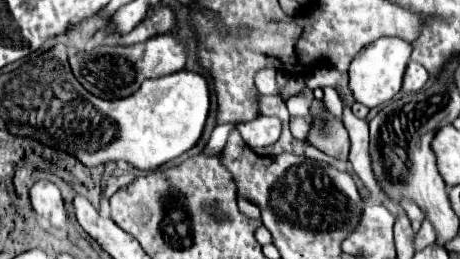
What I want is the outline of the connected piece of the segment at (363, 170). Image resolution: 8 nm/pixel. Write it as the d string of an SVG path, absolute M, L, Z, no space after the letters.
M341 97L341 101L343 101L343 123L345 123L345 127L349 131L349 137L351 137L349 161L351 161L353 169L355 169L355 173L359 175L359 179L369 189L369 193L373 197L377 197L379 201L385 201L385 193L381 193L381 187L377 185L377 181L373 177L373 171L371 171L371 161L369 161L369 127L367 127L367 121L357 119L351 113L351 107L345 103L343 97Z

